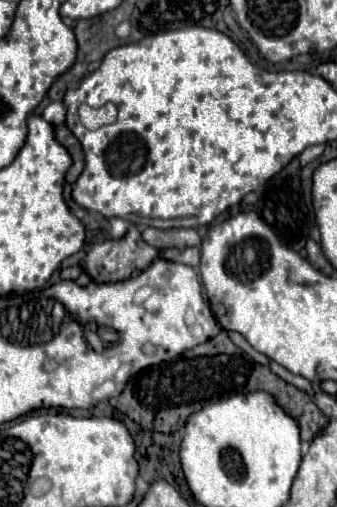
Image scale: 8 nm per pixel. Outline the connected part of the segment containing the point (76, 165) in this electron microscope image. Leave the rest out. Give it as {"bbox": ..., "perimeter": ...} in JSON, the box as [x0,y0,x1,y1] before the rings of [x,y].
{"bbox":[56,126,84,184],"perimeter":[[[58,126],[56,128],[56,138],[70,152],[70,156],[74,160],[72,166],[70,166],[70,170],[68,170],[68,174],[66,174],[66,182],[68,184],[74,184],[74,180],[80,176],[80,172],[84,168],[84,152],[82,152],[82,146],[78,144],[76,136],[66,126]]]}

